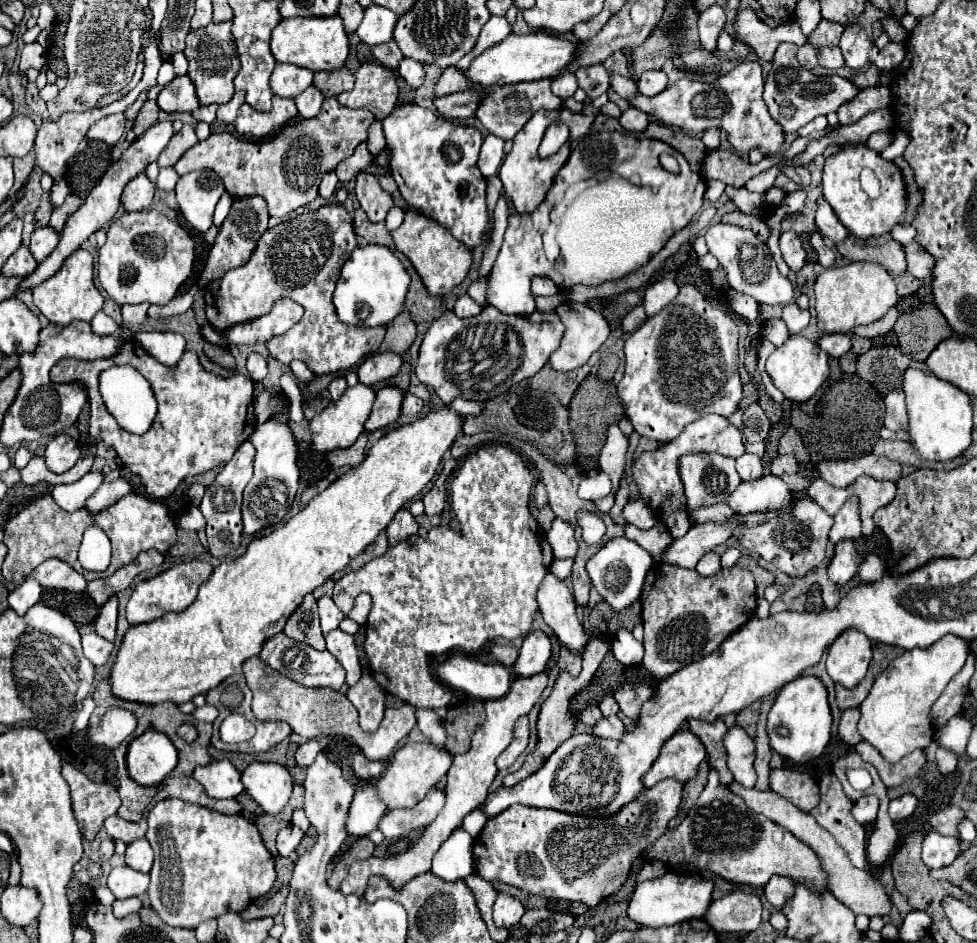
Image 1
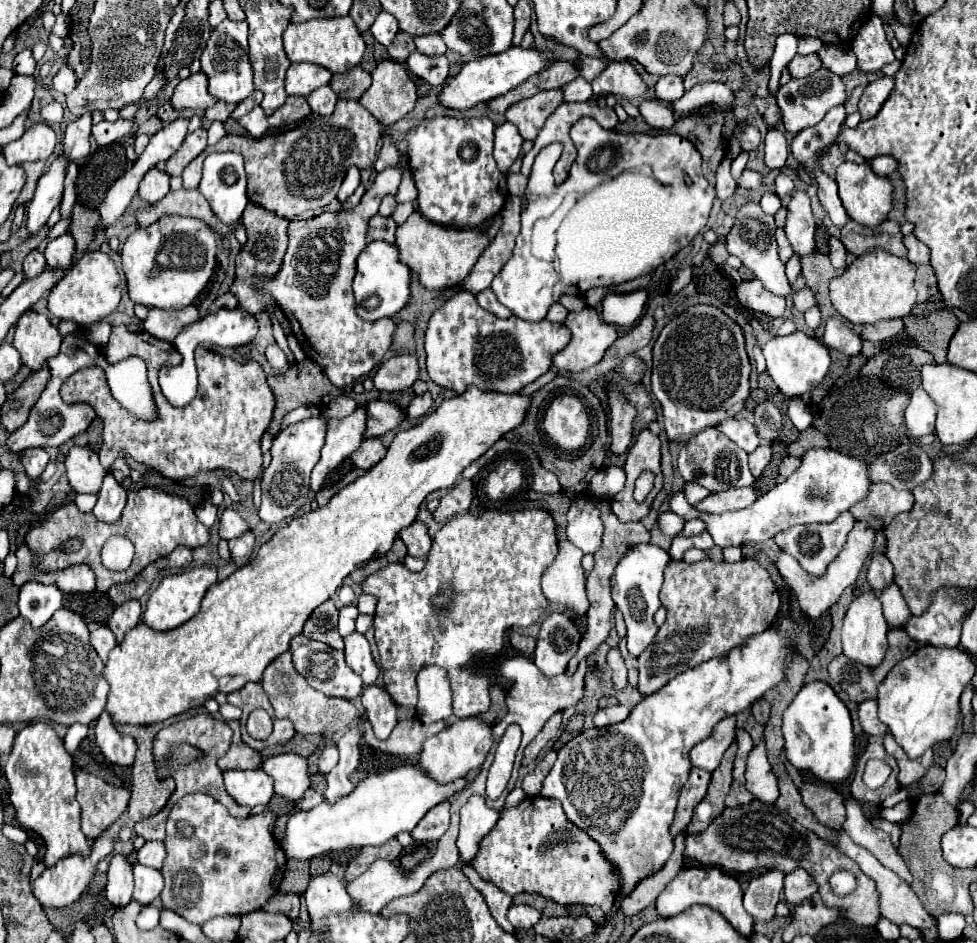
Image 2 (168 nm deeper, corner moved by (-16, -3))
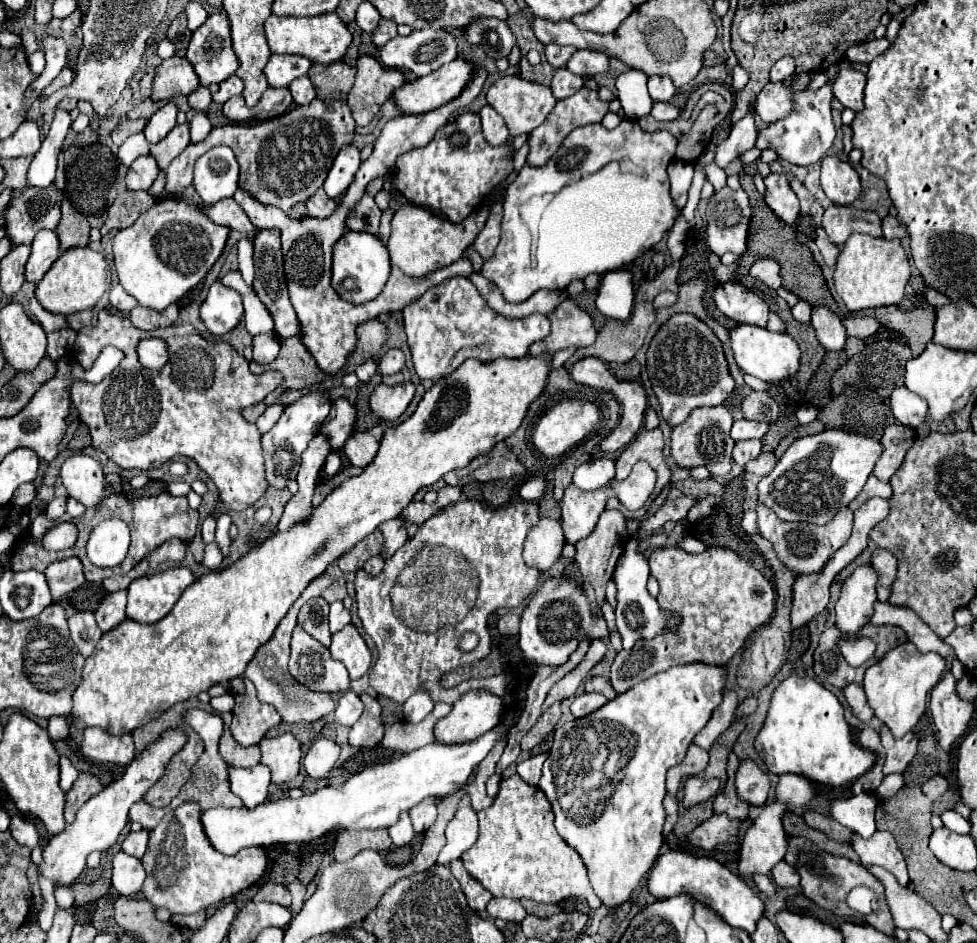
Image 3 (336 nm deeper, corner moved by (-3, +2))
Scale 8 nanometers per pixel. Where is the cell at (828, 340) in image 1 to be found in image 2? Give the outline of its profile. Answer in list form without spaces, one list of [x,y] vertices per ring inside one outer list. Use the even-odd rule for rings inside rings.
[[[830,318],[826,322],[826,332],[822,340],[828,348],[836,348],[846,356],[858,356],[862,350],[862,338],[854,334],[852,328],[840,318]]]

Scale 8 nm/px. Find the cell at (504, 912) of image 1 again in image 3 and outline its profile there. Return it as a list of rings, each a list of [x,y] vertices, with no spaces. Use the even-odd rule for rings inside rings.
[[[491,899],[487,905],[487,913],[493,919],[503,919],[503,921],[511,921],[511,923],[521,923],[523,917],[527,915],[525,909],[521,907],[521,903],[515,899]]]

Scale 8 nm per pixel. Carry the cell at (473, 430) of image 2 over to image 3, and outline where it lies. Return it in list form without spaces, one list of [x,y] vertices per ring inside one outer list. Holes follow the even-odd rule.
[[[551,355],[497,359],[493,363],[467,359],[451,375],[437,381],[437,385],[423,395],[409,419],[383,433],[375,459],[361,471],[361,475],[351,477],[333,489],[319,507],[311,509],[307,521],[295,523],[287,531],[275,529],[261,545],[249,549],[249,553],[245,553],[233,565],[199,577],[191,587],[185,589],[173,611],[159,623],[141,625],[125,619],[115,629],[105,633],[95,651],[87,657],[81,673],[81,685],[75,689],[71,717],[77,721],[77,727],[101,727],[115,735],[129,733],[131,729],[143,727],[147,721],[157,719],[173,703],[197,697],[211,685],[223,685],[235,677],[241,677],[257,649],[271,639],[289,607],[299,599],[311,581],[327,573],[331,563],[339,561],[359,541],[379,529],[383,521],[399,517],[421,487],[437,483],[447,471],[461,469],[475,455],[489,453],[495,443],[513,435],[521,425],[531,401],[543,391],[549,371]]]

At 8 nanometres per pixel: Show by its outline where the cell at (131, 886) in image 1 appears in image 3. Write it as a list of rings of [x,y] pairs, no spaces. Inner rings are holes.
[[[119,851],[113,859],[113,887],[119,895],[133,897],[145,881],[145,869],[139,859]]]

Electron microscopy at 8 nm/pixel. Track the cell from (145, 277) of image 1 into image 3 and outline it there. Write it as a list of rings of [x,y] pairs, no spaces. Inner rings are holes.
[[[165,199],[113,237],[113,257],[123,289],[149,309],[165,309],[193,289],[219,259],[229,229],[215,225],[179,199]]]

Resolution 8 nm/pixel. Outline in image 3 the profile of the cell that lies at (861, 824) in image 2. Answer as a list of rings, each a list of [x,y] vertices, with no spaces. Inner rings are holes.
[[[877,831],[869,839],[863,839],[861,835],[851,835],[851,847],[859,855],[863,865],[879,865],[887,871],[891,871],[901,885],[909,883],[907,877],[907,865],[905,859],[889,831]]]

